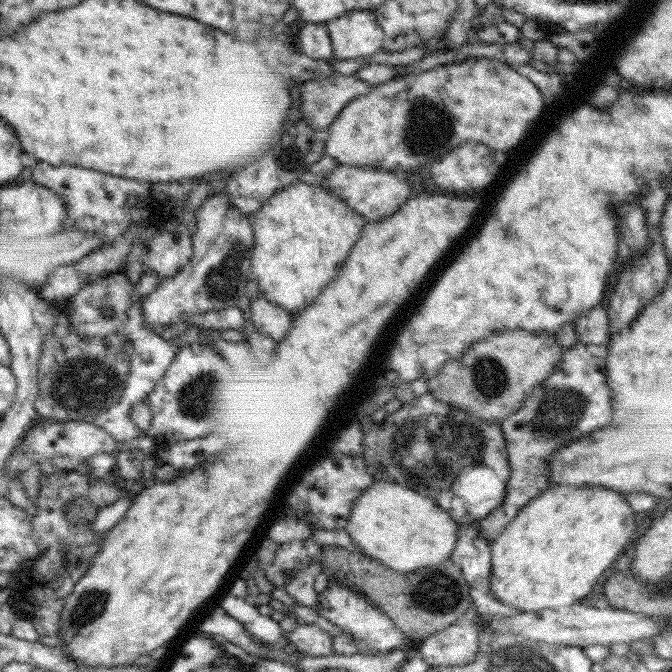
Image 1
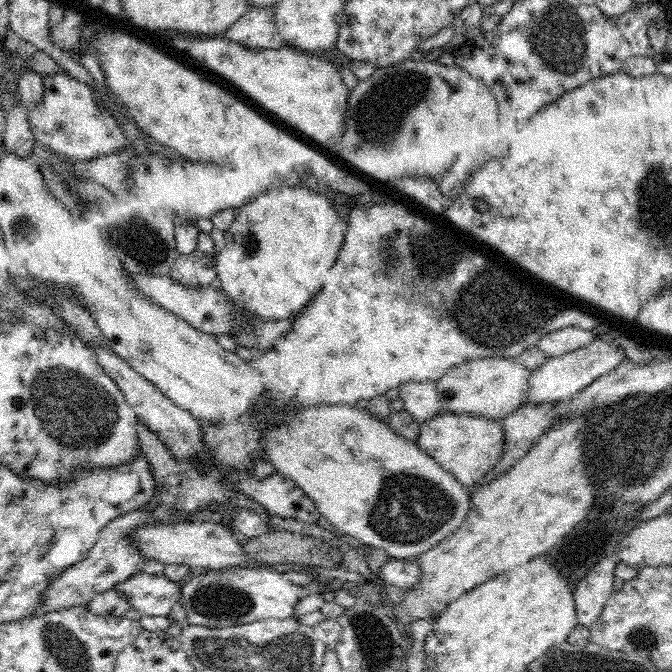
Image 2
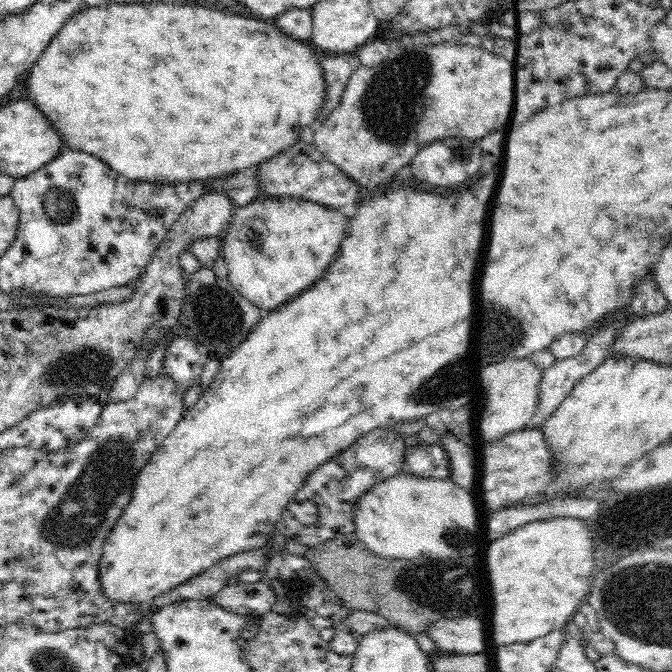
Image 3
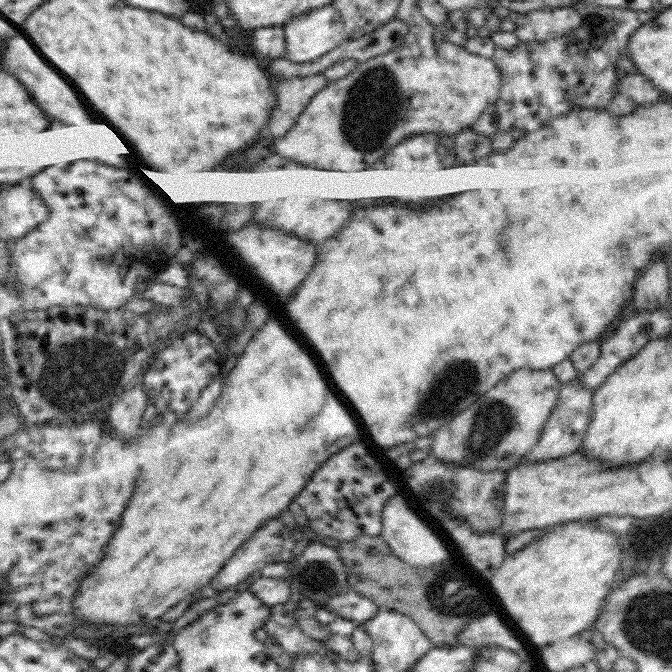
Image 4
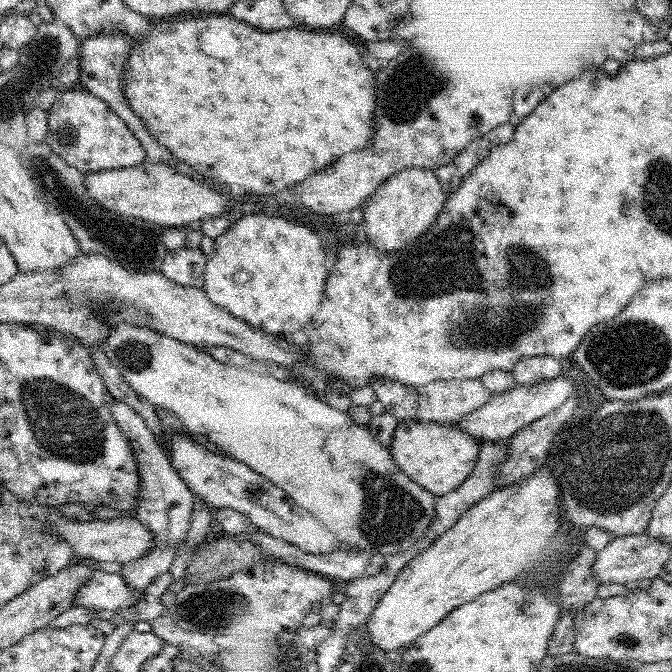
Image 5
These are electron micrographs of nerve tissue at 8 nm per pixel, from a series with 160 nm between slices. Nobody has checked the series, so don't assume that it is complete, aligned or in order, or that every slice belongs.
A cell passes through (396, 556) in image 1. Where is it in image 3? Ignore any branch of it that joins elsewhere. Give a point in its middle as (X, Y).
(406, 518)

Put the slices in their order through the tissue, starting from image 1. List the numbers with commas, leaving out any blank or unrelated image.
1, 4, 3, 2, 5

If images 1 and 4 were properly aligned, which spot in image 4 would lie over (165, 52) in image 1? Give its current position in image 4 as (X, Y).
(136, 46)

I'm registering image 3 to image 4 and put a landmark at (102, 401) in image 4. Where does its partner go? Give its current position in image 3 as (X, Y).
(97, 397)

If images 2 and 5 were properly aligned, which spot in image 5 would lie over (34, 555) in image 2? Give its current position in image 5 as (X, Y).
(26, 561)

